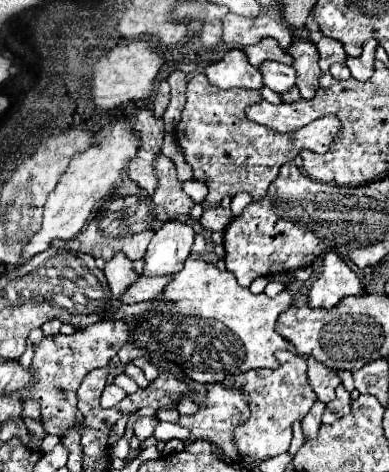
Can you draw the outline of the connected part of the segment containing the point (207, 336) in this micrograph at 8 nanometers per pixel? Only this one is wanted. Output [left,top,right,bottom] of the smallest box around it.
[135,257,293,383]

